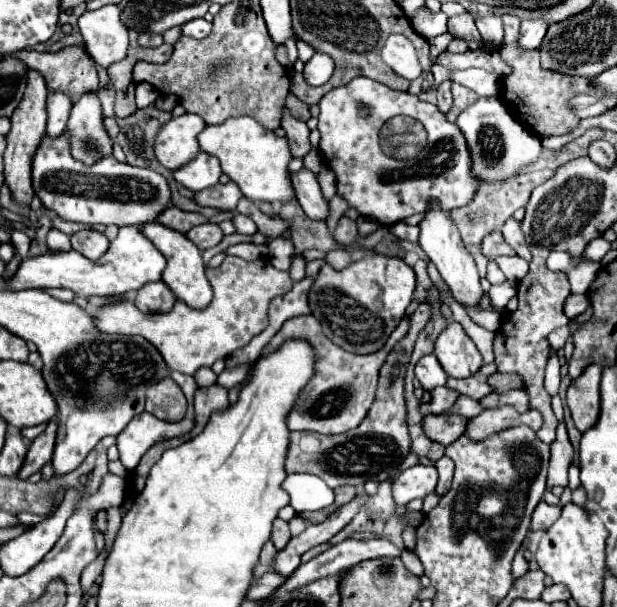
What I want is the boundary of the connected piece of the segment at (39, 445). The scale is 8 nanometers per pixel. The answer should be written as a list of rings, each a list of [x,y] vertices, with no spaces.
[[[49,421],[47,429],[31,441],[27,457],[25,457],[25,465],[21,467],[21,473],[17,473],[19,479],[25,481],[29,475],[37,473],[45,463],[51,461],[53,445],[55,445],[55,431],[57,431],[55,421]]]

